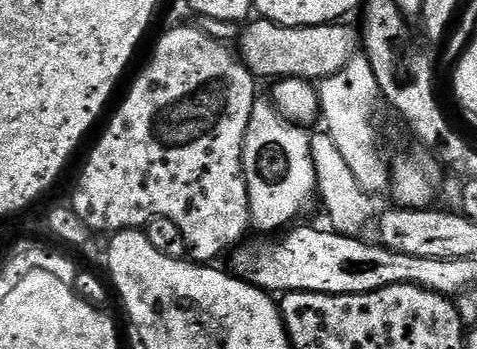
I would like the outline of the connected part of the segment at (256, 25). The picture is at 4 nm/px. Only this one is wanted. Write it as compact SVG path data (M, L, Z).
M257 17L240 31L238 53L244 66L257 79L303 78L313 84L321 78L329 78L346 64L361 49L361 31L354 25L329 24L326 26L283 26L268 18Z

